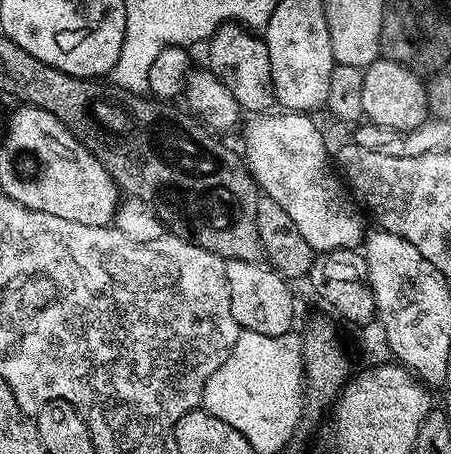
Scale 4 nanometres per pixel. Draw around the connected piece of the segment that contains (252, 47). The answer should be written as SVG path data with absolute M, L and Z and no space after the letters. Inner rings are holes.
M241 25L219 27L208 40L205 48L208 70L232 93L239 108L248 113L266 113L275 106L274 86L272 85L272 65L268 61L265 38L248 33Z

